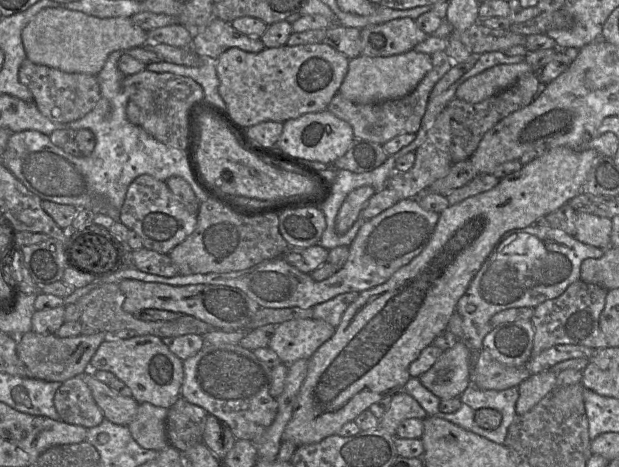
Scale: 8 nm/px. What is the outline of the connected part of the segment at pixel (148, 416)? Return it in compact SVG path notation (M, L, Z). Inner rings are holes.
M139 403L137 412L129 422L133 439L144 449L162 451L169 445L165 424L167 409L150 403Z

